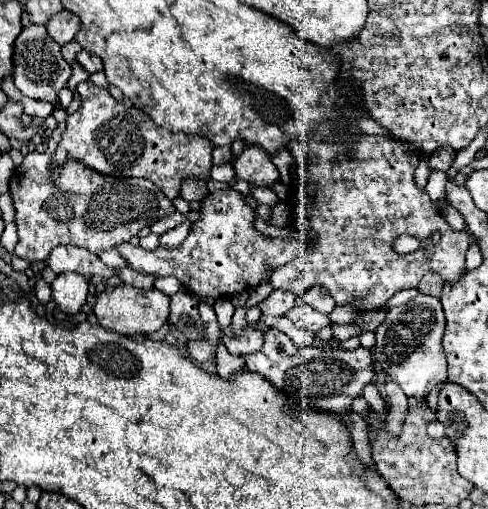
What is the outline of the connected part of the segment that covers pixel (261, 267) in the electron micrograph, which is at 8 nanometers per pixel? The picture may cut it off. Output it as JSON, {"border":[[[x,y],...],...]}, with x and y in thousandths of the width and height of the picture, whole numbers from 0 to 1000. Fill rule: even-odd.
{"border":[[[475,367],[430,379],[414,395],[410,430],[393,438],[385,466],[361,489],[324,485],[316,493],[299,493],[291,485],[270,485],[266,477],[250,477],[238,493],[266,517],[270,528],[287,536],[311,536],[320,544],[357,540],[385,572],[398,580],[426,583],[475,583],[480,576],[496,576],[512,564],[537,556],[549,528],[566,528],[594,517],[623,493],[619,473],[582,473],[557,470],[533,458],[520,446],[525,422],[520,411],[504,399],[500,383],[480,375]]]}

